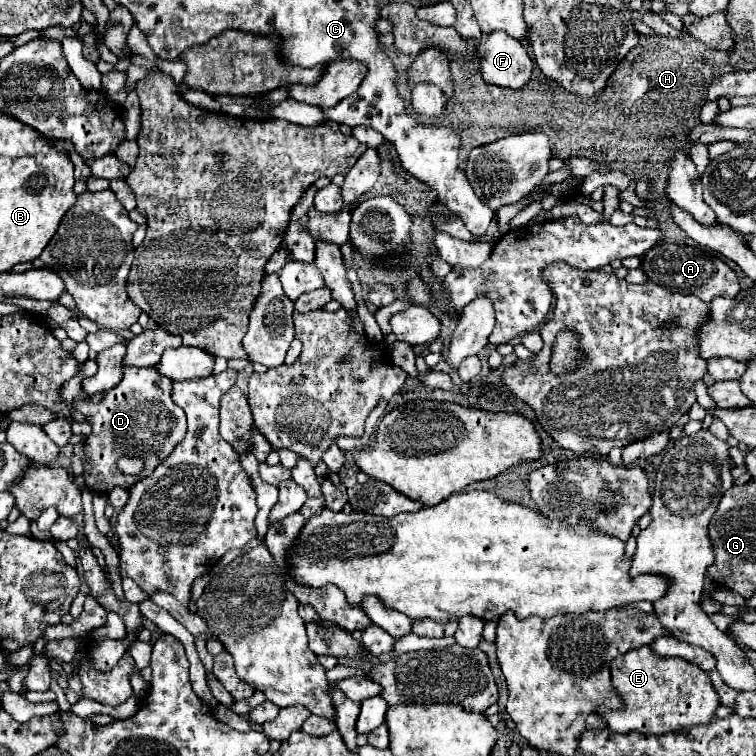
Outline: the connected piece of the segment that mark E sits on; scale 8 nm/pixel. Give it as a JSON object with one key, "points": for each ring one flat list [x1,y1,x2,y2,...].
{"points":[[649,646,617,656,611,662,611,682,621,698,621,708,603,712,603,718,613,732,635,730,657,736,687,730,695,724,707,724,719,704,707,672,675,656,657,656]]}

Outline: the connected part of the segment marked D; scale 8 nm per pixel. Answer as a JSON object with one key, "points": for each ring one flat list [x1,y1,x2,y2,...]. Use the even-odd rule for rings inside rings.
{"points":[[123,368,123,380,101,394,99,402,91,402,87,398,83,400,75,400,73,408,83,412,89,420,89,424,93,426,91,436,85,440,85,456,89,458,85,462,85,484,99,492,99,494,109,494,115,486,125,486,131,488,137,480,145,478,147,474,153,472,153,468,165,460,173,448,183,440,185,430,187,430,187,422,185,422,185,412,171,400,171,380,167,380,167,376,159,376,157,368],[121,454,129,454,129,456,143,456,145,458,145,470,139,476,125,476,117,470,117,458]]}

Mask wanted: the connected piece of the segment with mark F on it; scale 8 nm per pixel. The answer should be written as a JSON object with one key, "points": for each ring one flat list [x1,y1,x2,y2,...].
{"points":[[491,32,487,40,479,42,479,62,481,62,481,76,487,84,505,86,505,88,523,88,533,72,533,60,529,58,527,50,521,46,519,40,507,36,505,32]]}

